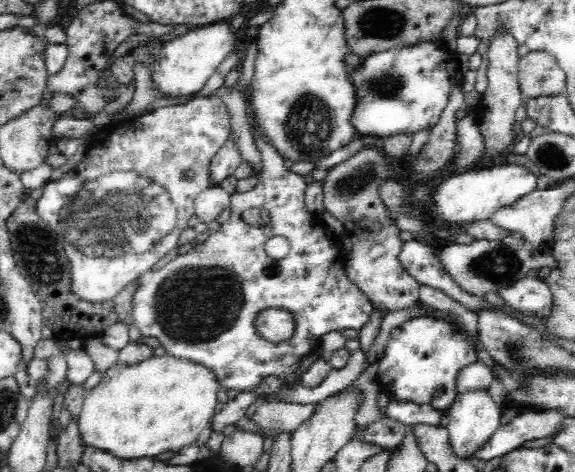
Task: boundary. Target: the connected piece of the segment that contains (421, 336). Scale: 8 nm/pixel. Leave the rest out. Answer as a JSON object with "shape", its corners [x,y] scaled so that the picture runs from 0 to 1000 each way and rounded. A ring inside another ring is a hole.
{"shape":[[[723,669],[710,676],[682,697],[668,735],[668,752],[656,767],[656,801],[666,826],[703,850],[718,850],[727,858],[748,858],[760,869],[776,869],[776,862],[791,847],[793,822],[790,807],[795,790],[805,778],[831,767],[823,731],[800,703],[770,676]]]}

